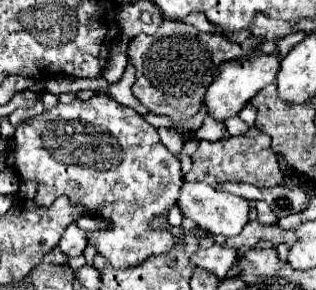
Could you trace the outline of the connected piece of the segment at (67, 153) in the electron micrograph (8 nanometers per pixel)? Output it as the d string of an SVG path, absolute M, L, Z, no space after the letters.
M98 94L86 102L74 100L72 104L58 104L50 112L42 112L36 118L24 122L16 128L16 172L22 180L36 178L40 188L36 192L36 202L40 206L50 206L52 200L66 194L72 202L84 202L90 214L102 220L110 220L112 228L106 232L88 232L88 242L96 246L98 254L104 254L116 268L130 268L144 262L152 254L164 254L172 248L170 232L154 232L148 222L166 212L178 202L182 176L180 160L174 156L158 138L158 132L148 124L136 110L126 108L112 100L110 96Z

